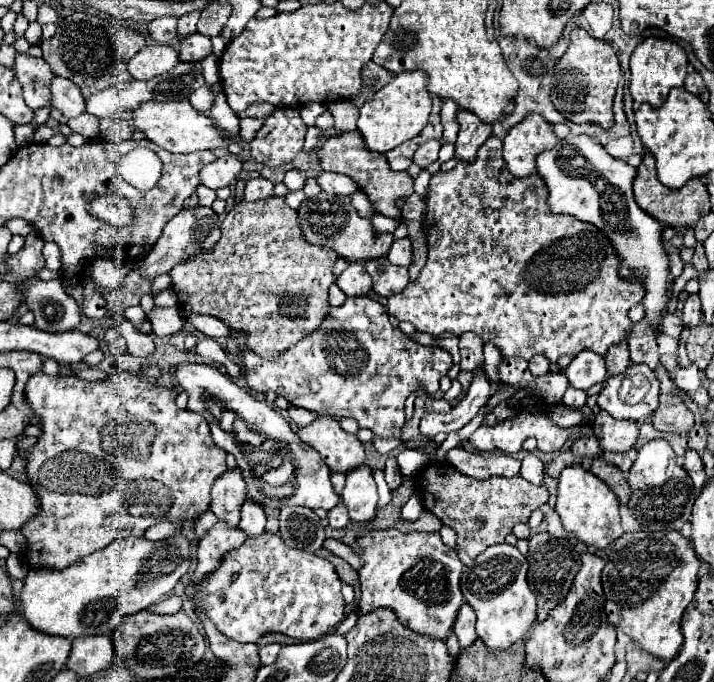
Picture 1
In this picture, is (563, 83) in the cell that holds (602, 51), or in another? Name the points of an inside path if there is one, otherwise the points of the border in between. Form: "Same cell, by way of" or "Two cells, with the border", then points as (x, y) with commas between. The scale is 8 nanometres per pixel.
Same cell, by way of (592, 75)

